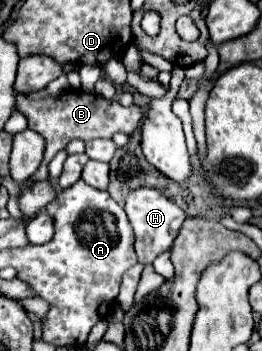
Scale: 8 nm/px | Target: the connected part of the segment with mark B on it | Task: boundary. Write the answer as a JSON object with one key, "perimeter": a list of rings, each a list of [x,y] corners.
{"perimeter":[[[69,90],[59,94],[57,98],[47,98],[41,102],[29,102],[23,94],[17,94],[17,108],[27,116],[29,128],[35,130],[45,138],[45,158],[35,172],[31,180],[47,180],[49,170],[47,164],[53,160],[53,156],[63,150],[71,140],[91,140],[91,138],[113,138],[113,134],[123,132],[123,134],[133,134],[141,120],[143,120],[143,110],[137,104],[123,106],[119,102],[109,102],[101,98],[99,94],[93,92],[83,92],[83,90]]]}

